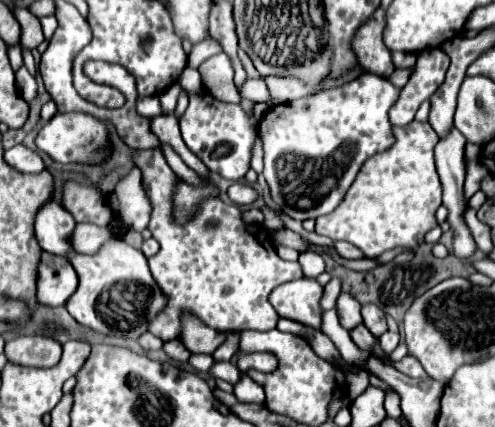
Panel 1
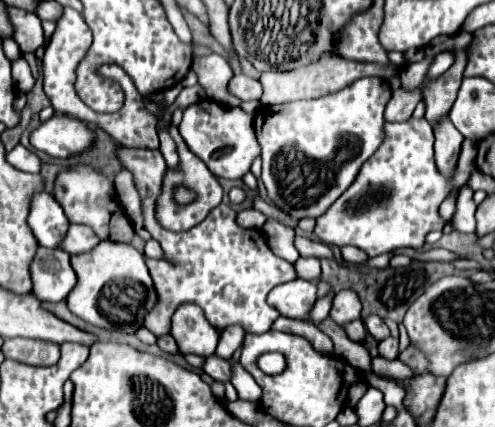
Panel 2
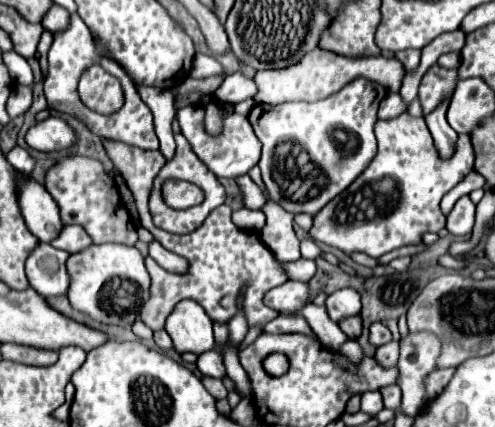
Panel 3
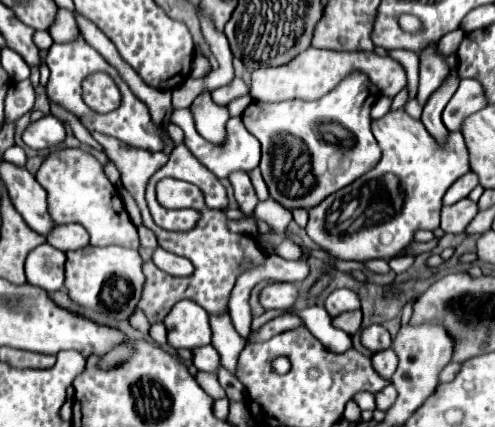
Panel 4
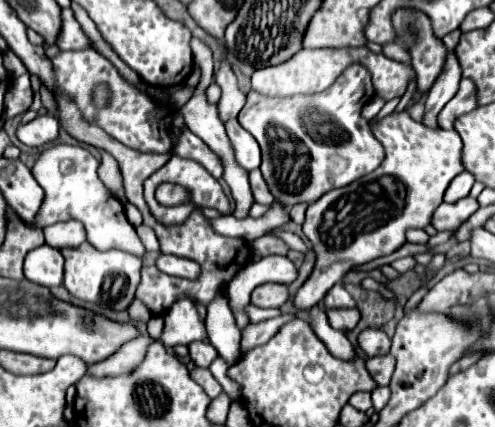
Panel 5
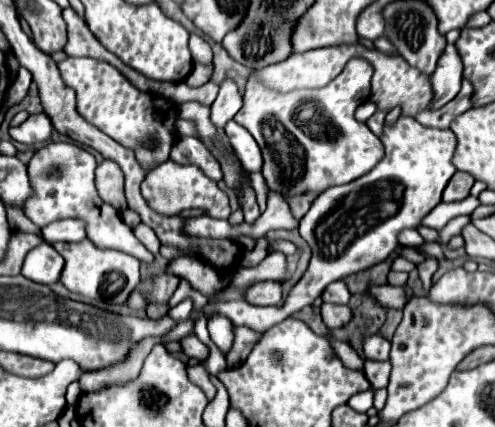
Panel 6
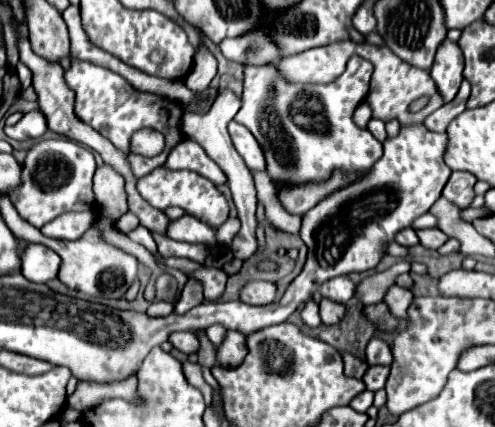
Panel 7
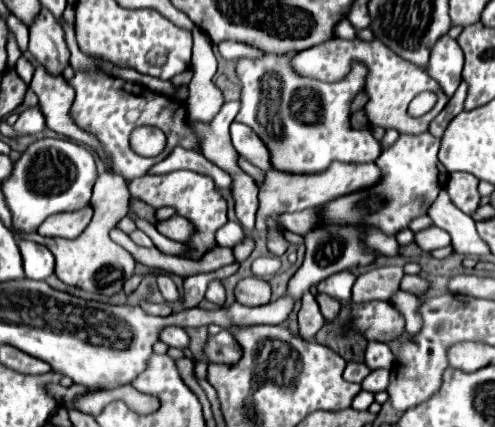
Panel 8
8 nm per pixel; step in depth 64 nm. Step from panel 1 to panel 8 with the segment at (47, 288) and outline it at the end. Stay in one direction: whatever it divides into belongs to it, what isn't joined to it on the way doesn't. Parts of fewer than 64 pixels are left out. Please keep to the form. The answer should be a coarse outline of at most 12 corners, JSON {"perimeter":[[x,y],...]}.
{"perimeter":[[18,240],[30,280],[54,274],[52,252],[36,242]]}

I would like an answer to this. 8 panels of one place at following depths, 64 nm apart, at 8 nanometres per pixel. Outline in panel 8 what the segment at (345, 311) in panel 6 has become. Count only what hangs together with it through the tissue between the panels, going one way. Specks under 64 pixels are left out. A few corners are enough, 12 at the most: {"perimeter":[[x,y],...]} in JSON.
{"perimeter":[[318,294],[316,302],[328,322],[338,316],[340,302]]}

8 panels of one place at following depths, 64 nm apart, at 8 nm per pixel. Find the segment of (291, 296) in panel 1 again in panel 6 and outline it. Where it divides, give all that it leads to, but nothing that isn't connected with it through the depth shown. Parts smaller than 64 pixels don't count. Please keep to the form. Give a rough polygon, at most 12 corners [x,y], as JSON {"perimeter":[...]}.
{"perimeter":[[258,282],[246,292],[254,306],[280,306],[282,284]]}

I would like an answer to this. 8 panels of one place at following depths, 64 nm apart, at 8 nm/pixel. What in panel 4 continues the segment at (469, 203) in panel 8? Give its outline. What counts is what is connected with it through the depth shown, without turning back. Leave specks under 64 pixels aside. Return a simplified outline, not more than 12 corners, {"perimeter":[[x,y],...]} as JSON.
{"perimeter":[[464,174],[444,194],[444,206],[466,198],[476,186],[478,176]]}

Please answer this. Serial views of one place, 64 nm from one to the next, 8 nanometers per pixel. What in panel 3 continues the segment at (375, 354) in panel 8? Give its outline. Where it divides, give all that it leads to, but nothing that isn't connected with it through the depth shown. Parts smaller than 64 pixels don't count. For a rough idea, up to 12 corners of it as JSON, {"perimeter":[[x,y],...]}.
{"perimeter":[[382,322],[370,326],[370,342],[386,344],[392,334]]}

